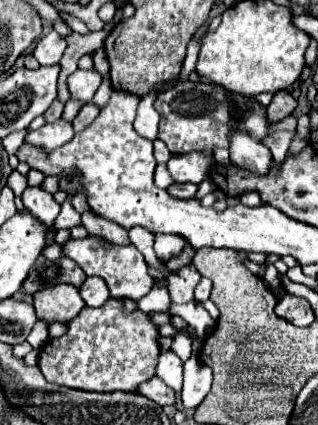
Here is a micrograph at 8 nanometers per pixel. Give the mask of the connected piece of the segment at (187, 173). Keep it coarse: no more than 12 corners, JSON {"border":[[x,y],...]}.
{"border":[[209,151],[173,155],[167,167],[177,183],[199,185],[215,159]]}

